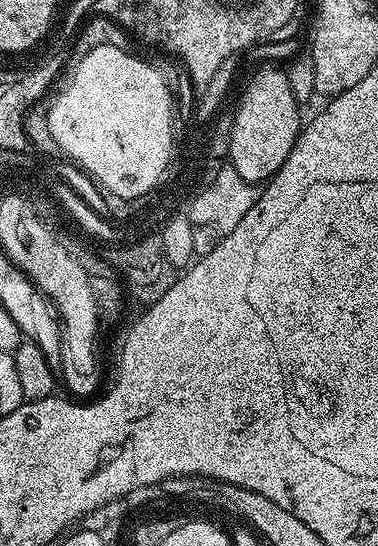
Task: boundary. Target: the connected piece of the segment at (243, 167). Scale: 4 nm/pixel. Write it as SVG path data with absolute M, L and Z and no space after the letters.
M282 68L259 69L252 75L251 82L239 97L239 106L231 121L231 133L227 137L229 164L241 179L259 187L275 176L298 142L301 132L299 109L301 102L293 95Z

